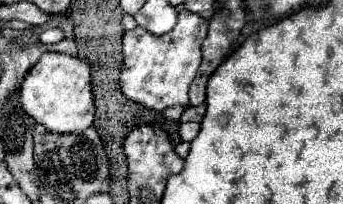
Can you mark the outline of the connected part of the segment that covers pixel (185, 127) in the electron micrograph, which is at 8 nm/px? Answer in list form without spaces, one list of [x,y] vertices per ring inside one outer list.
[[[183,122],[179,126],[179,138],[183,142],[191,142],[199,134],[199,122]]]

